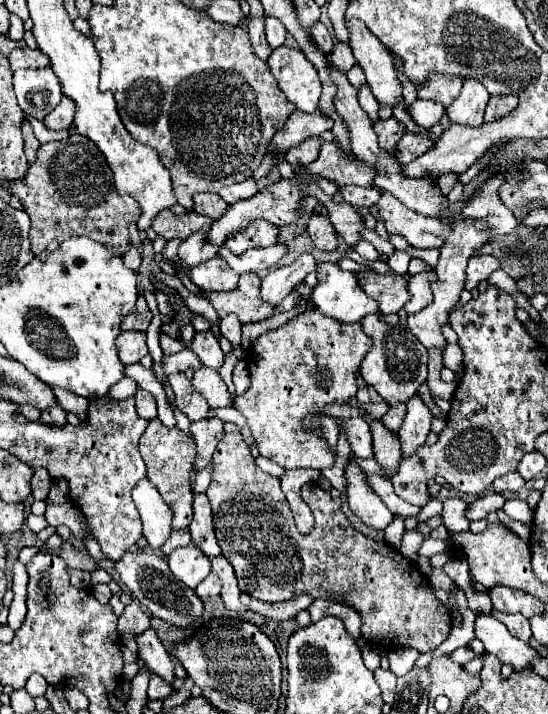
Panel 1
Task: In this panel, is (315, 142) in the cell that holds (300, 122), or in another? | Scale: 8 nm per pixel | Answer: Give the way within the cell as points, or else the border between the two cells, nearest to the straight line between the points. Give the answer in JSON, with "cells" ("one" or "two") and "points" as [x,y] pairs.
{"cells":"two","points":[[283,159],[284,156],[289,152],[290,148],[300,145],[301,143],[303,143],[303,141],[306,141],[308,138],[320,136]]}

